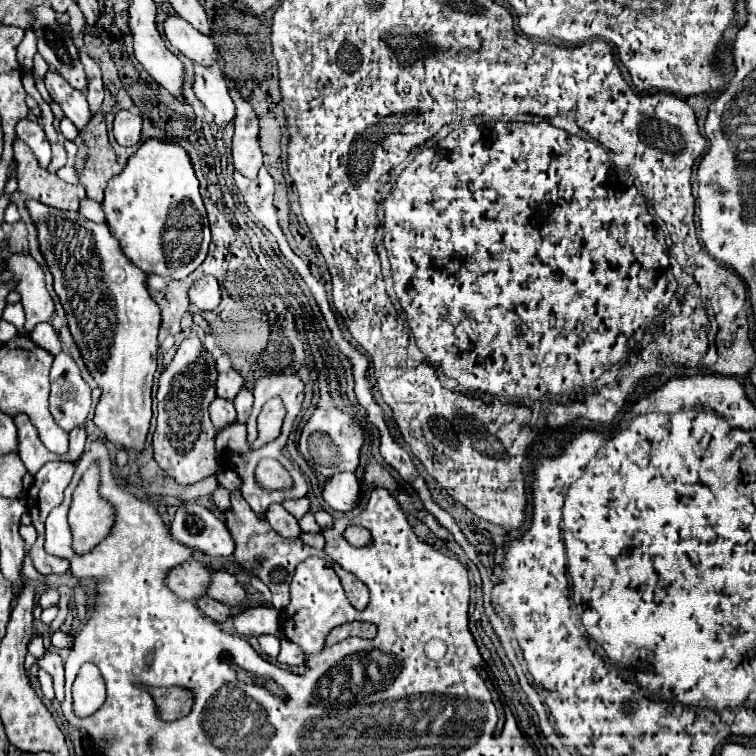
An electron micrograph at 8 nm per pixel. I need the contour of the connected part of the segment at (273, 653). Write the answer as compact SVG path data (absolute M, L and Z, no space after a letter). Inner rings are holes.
M260 636L258 644L260 644L262 652L266 652L270 658L276 658L280 652L280 640L276 636Z

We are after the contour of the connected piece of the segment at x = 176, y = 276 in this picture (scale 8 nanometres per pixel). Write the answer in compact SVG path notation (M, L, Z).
M160 138L144 140L142 146L128 158L124 170L108 182L104 198L108 228L112 236L120 242L124 254L142 272L160 274L170 280L182 280L204 262L210 244L210 228L198 186L200 184L194 174L194 166L188 152L178 142L160 140Z

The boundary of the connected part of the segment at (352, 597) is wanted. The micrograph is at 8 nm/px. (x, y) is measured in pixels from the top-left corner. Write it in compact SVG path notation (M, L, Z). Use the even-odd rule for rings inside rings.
M342 570L342 584L344 584L346 596L348 596L348 600L352 602L352 606L354 606L356 610L364 610L366 604L368 604L368 596L370 596L366 584L360 582L354 574L344 572L344 570Z

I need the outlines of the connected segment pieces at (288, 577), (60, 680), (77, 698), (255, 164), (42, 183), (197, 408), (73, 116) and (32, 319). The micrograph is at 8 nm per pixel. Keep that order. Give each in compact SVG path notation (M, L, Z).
M234 490L230 494L230 500L232 500L232 510L226 512L224 516L226 516L228 530L232 532L232 538L236 540L234 558L236 558L236 562L240 562L242 568L246 568L252 574L256 574L270 588L270 592L274 596L272 606L276 610L282 610L290 602L290 582L292 582L296 566L300 562L304 562L308 556L314 556L316 550L312 546L306 546L300 540L286 540L278 532L274 532L268 522L260 520L252 512L252 508L248 506L248 502L240 494L240 490Z
M48 652L42 660L38 660L38 664L40 664L40 668L44 668L44 670L46 670L52 677L55 699L57 702L61 703L65 698L65 677L64 662L62 662L60 654L56 654L56 652Z
M82 664L80 674L72 686L72 698L74 698L74 714L78 718L92 716L104 704L106 700L104 680L94 664Z
M230 80L230 96L236 104L234 142L232 142L234 168L240 170L246 178L256 178L256 174L262 166L262 150L258 146L258 132L260 132L258 116L256 116L254 108L236 90L232 80Z
M14 138L14 158L18 160L20 192L34 200L40 200L46 206L78 212L80 200L86 196L82 184L68 184L46 168L40 168L36 156L20 138Z
M196 336L182 342L174 360L158 380L158 416L152 438L154 460L178 484L190 486L203 477L215 474L222 462L214 448L216 428L208 416L208 404L216 396L216 364Z
M48 70L44 76L46 82L46 90L50 94L50 98L60 104L60 108L64 110L64 116L68 120L72 120L72 124L78 128L78 132L84 132L84 128L88 126L92 112L88 108L86 96L82 92L76 92L64 78L56 76L56 72Z
M10 254L6 258L6 268L12 272L14 278L18 278L16 290L22 296L26 330L32 332L38 322L50 322L54 314L54 302L46 290L40 264L30 254Z

